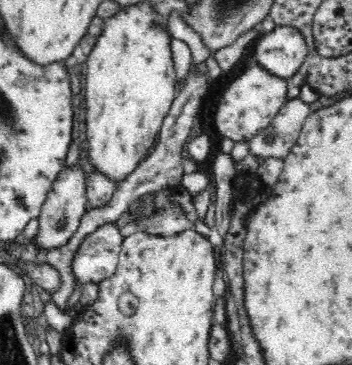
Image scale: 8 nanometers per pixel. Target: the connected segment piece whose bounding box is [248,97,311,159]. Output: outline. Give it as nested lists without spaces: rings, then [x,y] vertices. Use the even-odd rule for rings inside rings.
[[[298,97],[288,99],[272,122],[249,140],[248,152],[264,159],[288,156],[310,113],[308,103]]]

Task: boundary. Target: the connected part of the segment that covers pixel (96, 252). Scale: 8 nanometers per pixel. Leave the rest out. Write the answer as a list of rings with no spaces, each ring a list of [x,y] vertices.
[[[116,222],[92,232],[75,253],[72,271],[79,285],[98,284],[114,275],[118,268],[123,239]]]

